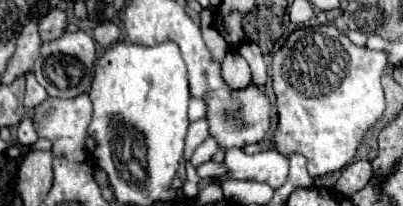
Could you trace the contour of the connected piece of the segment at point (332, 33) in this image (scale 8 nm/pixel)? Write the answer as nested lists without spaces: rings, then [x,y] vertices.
[[[323,24],[323,26],[305,26],[305,28],[299,28],[295,30],[287,40],[285,44],[273,54],[273,62],[271,62],[271,80],[273,80],[273,90],[275,90],[275,96],[277,96],[277,116],[279,116],[279,122],[277,122],[277,128],[273,132],[273,146],[277,152],[281,152],[283,156],[289,156],[289,154],[303,154],[305,160],[307,160],[307,170],[313,178],[317,176],[323,176],[323,174],[331,174],[331,172],[337,172],[337,170],[343,170],[351,160],[353,160],[353,154],[361,142],[361,138],[365,136],[365,132],[383,116],[383,110],[385,110],[385,96],[383,96],[383,88],[381,88],[381,74],[385,72],[385,66],[387,66],[387,54],[385,52],[379,52],[379,50],[369,50],[365,46],[357,46],[353,44],[343,32],[339,32],[333,24]]]

